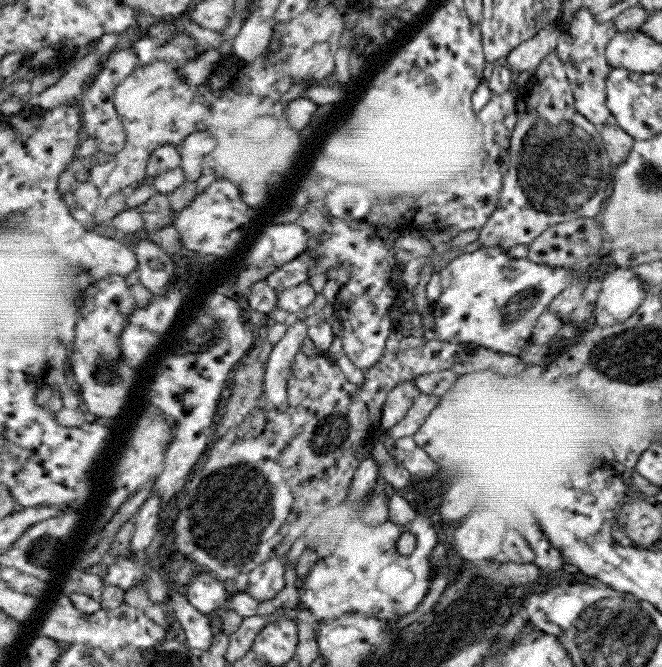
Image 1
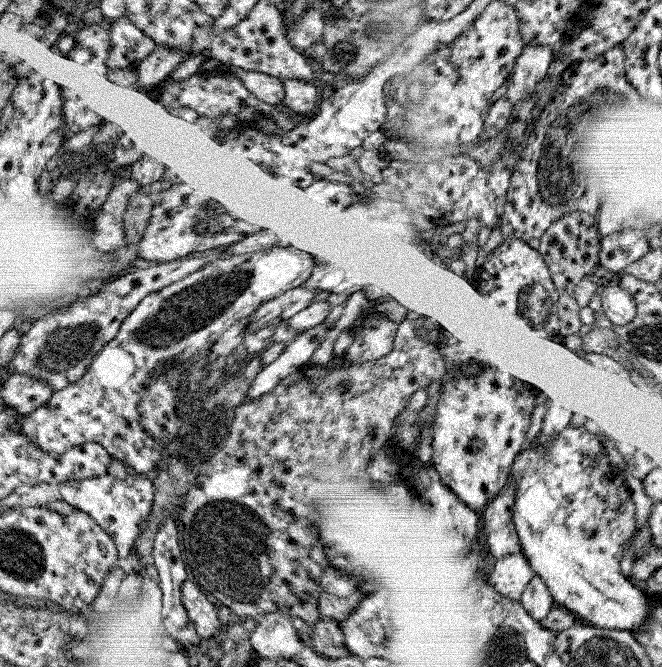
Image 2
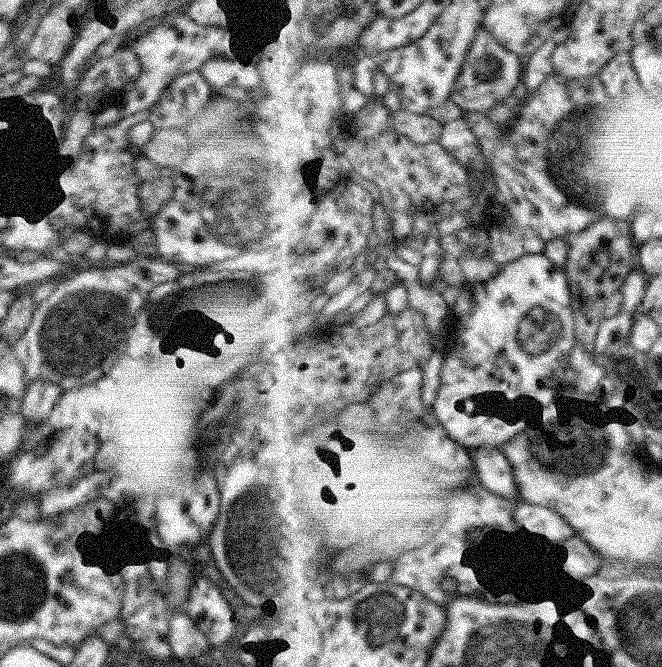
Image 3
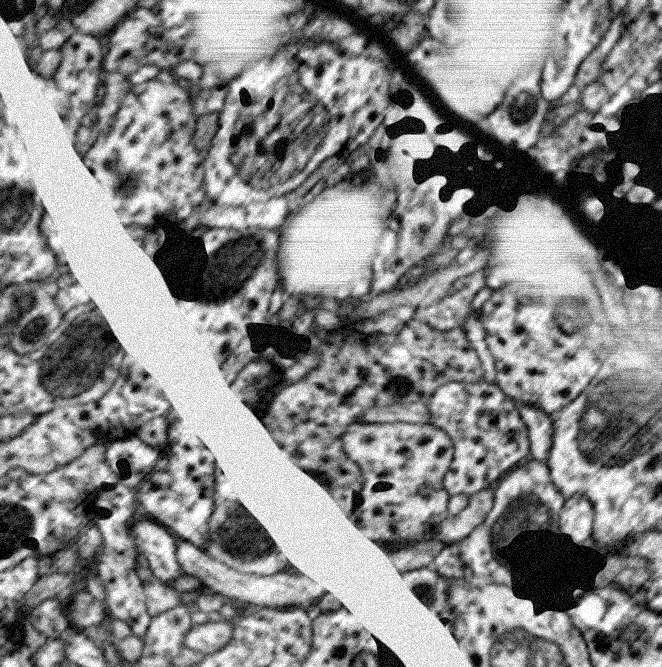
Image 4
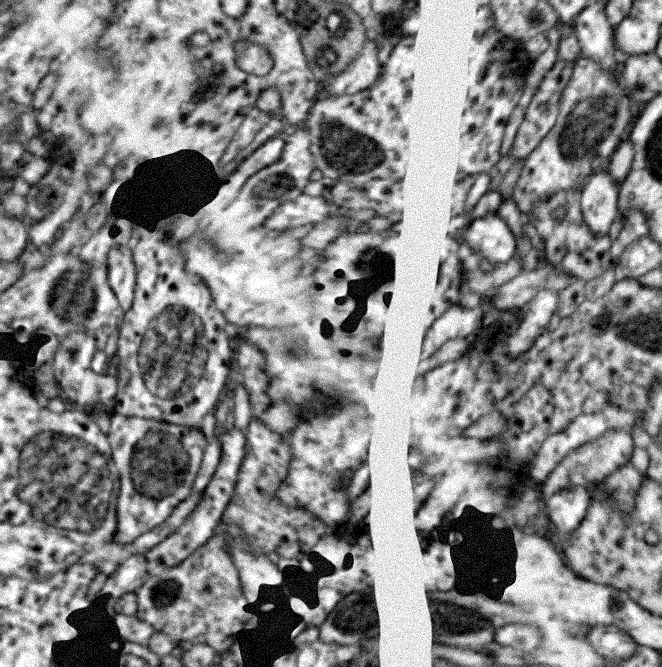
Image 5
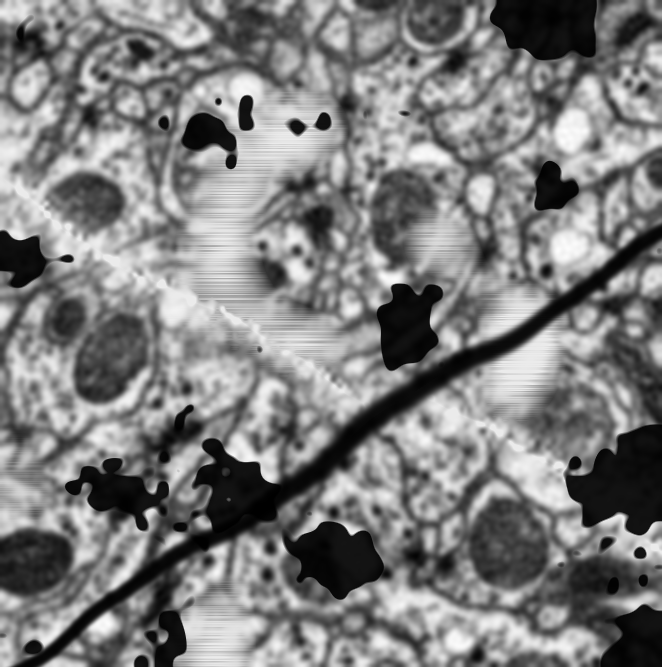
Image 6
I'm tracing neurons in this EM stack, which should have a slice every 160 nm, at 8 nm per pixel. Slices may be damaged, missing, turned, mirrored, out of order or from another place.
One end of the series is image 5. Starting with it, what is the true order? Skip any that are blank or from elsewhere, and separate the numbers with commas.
5, 1, 2, 3, 4, 6

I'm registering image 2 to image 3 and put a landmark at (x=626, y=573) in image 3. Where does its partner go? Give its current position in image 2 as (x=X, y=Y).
(x=578, y=620)

